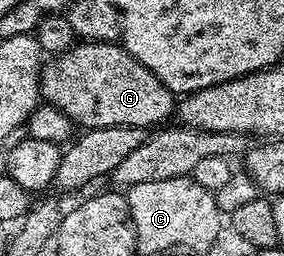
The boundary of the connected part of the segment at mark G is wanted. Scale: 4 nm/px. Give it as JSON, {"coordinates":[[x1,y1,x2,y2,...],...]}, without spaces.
{"coordinates":[[80,41,66,53,49,58,40,72,40,98,43,102,57,107,62,113,66,113,66,117,70,117,73,124,84,129,89,127,152,129,163,124,165,122,163,119,167,115,171,116,174,111,172,91,166,89,166,85,162,85,162,81,158,81,158,77,154,77,154,73,146,69,146,65,130,57,130,53,125,51,119,42,85,43]]}

